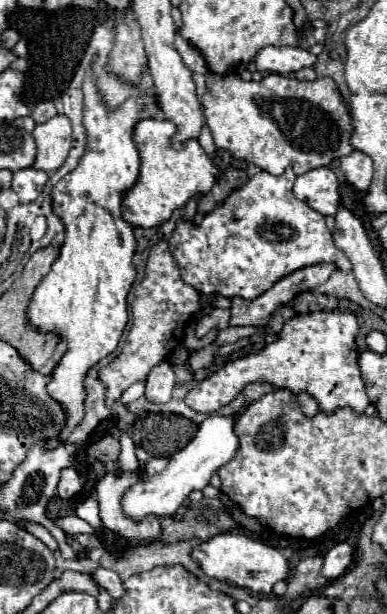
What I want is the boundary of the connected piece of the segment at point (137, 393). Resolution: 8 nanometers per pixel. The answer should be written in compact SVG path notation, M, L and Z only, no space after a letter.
M144 380L144 382L136 382L134 386L130 386L130 388L122 394L122 398L120 398L122 404L128 404L128 402L140 398L140 396L144 394L144 390L146 390L146 380Z

